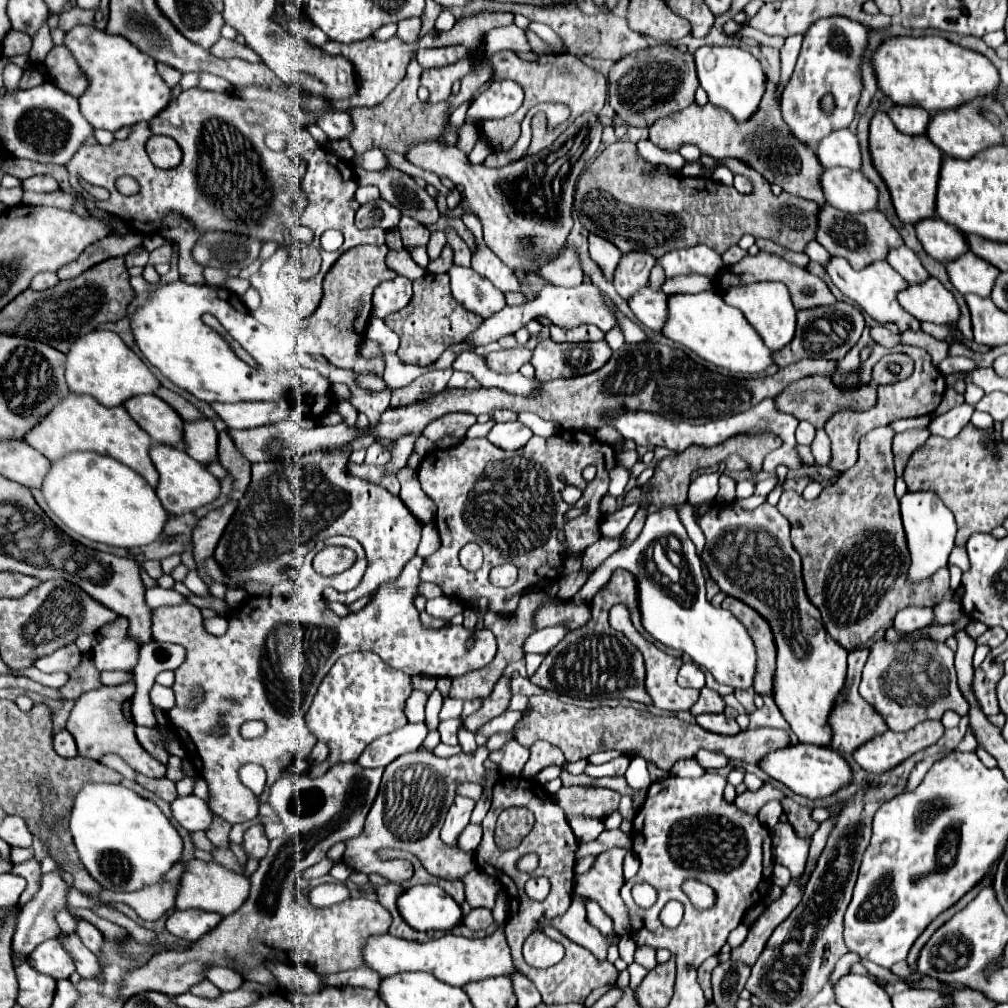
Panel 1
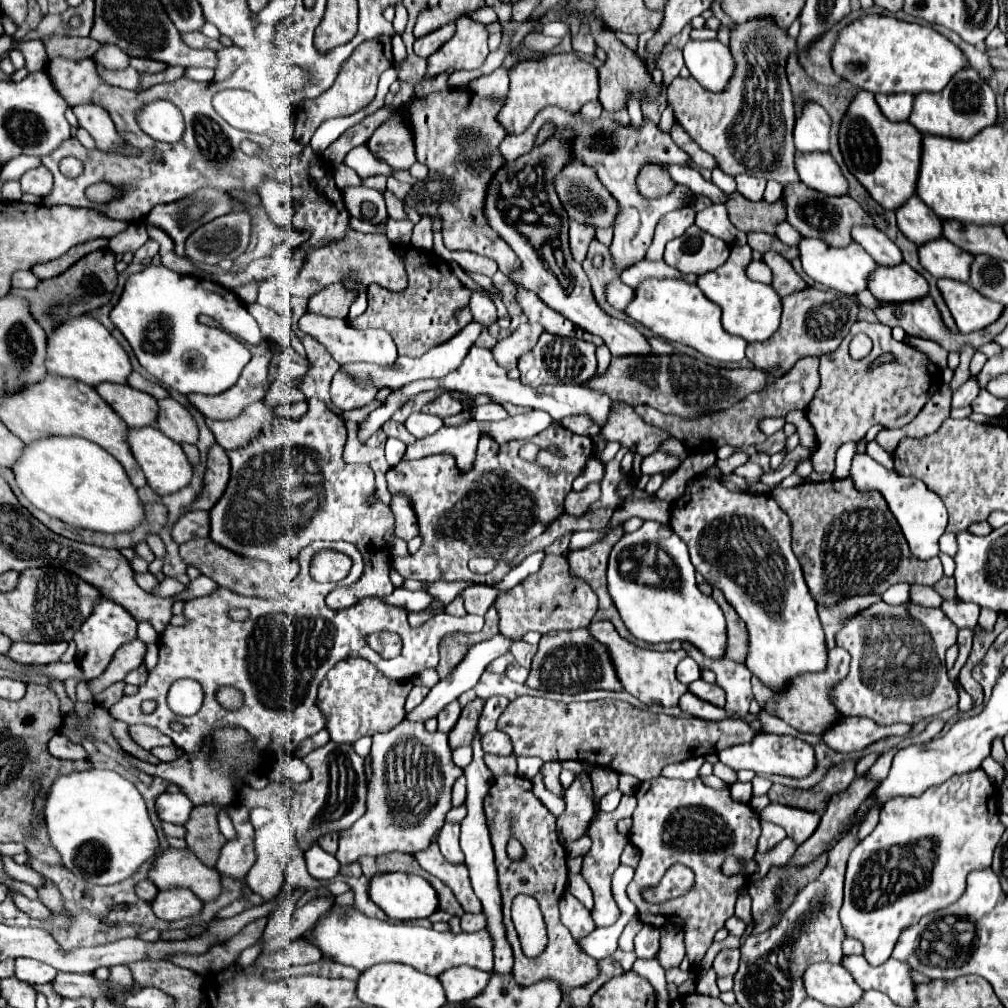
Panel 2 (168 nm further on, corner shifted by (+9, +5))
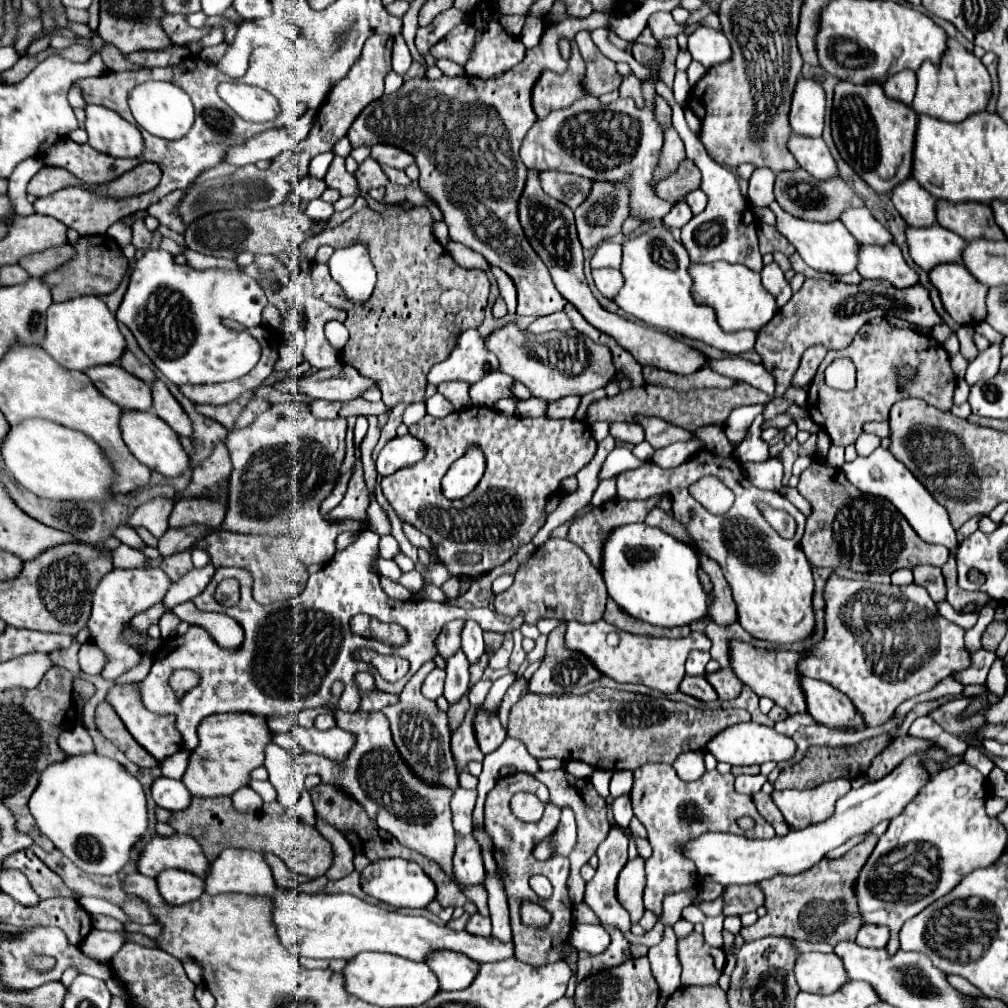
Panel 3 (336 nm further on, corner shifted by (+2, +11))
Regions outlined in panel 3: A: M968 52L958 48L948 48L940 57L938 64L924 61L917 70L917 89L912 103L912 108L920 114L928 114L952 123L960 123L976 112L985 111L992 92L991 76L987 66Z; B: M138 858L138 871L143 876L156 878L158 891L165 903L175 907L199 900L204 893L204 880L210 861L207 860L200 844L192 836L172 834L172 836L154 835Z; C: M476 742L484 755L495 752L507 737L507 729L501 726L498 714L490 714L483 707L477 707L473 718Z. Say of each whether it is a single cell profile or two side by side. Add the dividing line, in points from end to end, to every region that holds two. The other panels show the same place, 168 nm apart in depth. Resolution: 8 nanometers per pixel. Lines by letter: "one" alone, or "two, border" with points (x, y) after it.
A: one
B: two, border (154, 877), (163, 869), (175, 867), (191, 871), (202, 879)
C: one

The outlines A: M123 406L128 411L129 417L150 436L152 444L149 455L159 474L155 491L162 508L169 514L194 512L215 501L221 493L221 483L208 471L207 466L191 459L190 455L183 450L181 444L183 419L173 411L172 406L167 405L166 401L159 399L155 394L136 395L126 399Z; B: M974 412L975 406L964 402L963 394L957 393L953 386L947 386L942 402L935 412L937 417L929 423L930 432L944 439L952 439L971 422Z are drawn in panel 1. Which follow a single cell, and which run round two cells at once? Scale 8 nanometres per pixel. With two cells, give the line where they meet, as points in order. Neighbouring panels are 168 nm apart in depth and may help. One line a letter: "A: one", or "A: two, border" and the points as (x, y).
A: two, border (152, 443), (174, 444), (181, 447)
B: two, border (964, 402), (941, 414), (937, 414)

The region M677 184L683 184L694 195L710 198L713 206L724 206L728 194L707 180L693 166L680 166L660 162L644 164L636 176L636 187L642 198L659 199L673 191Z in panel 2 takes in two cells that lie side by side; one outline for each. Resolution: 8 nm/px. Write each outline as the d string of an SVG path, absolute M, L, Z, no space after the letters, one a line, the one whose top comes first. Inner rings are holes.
M660 162L656 163L658 168L667 172L671 179L677 184L683 184L691 190L694 195L703 195L710 198L713 206L724 206L728 201L728 194L722 192L718 186L707 180L693 166L680 166L674 163Z
M656 163L644 164L636 176L636 187L642 198L659 199L673 191L677 183L658 168Z

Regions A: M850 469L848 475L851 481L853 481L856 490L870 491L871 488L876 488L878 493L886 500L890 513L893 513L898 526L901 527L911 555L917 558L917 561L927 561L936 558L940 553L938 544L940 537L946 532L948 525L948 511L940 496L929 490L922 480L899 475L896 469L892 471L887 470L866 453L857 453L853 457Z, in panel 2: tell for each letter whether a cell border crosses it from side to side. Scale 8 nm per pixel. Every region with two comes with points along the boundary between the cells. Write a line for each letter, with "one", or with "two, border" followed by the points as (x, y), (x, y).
A: one

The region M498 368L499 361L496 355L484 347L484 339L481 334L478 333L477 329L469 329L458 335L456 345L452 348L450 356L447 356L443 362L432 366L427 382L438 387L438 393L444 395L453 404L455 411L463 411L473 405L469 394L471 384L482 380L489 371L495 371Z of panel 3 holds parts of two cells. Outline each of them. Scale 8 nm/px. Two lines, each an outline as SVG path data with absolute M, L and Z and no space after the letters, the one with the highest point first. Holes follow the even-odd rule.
M469 329L458 335L450 356L432 366L427 382L436 387L449 381L462 381L471 385L482 380L489 371L498 368L496 355L484 347L481 334L477 329Z
M462 381L443 382L438 386L438 393L453 404L455 411L463 411L473 405L469 394L470 386Z

